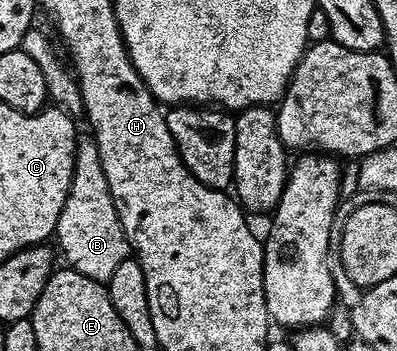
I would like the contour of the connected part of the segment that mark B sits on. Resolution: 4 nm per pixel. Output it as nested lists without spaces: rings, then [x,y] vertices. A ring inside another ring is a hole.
[[[80,136],[75,142],[75,166],[73,167],[73,179],[69,187],[69,195],[65,199],[65,207],[61,207],[59,222],[55,228],[54,236],[59,237],[58,252],[61,254],[70,268],[76,269],[81,275],[85,275],[94,281],[105,283],[121,267],[121,263],[128,260],[132,252],[131,242],[127,240],[123,224],[119,222],[119,213],[115,210],[115,201],[109,191],[109,183],[105,179],[105,167],[101,167],[101,151],[97,147],[94,136]]]

